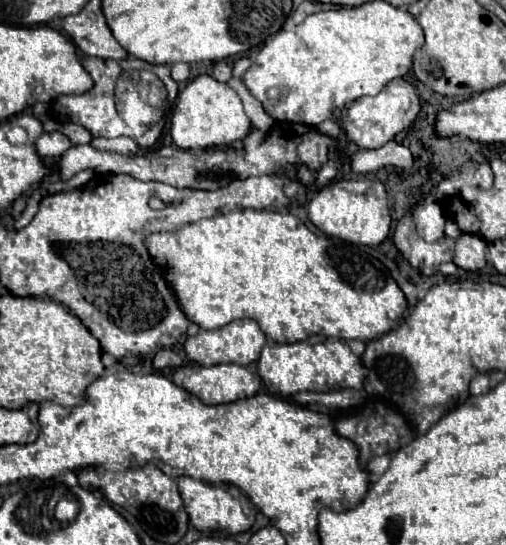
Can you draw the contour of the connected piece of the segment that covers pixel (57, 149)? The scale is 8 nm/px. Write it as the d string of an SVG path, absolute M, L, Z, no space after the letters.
M51 132L51 134L41 134L35 140L35 150L41 158L49 156L49 158L59 158L65 150L71 148L71 142L67 136L63 136L61 132Z

